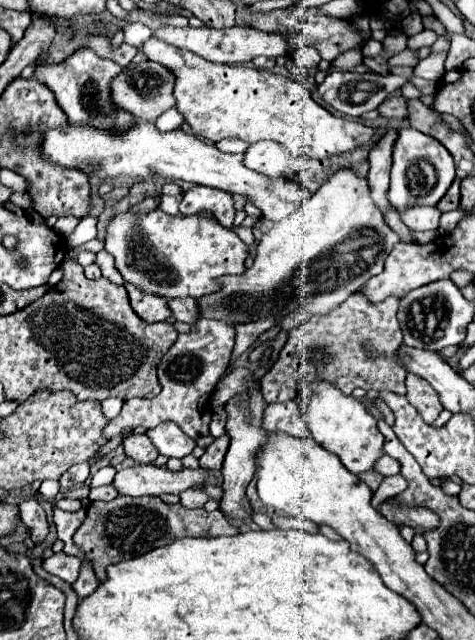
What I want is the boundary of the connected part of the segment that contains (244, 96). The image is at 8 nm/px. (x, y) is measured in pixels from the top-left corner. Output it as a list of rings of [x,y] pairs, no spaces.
[[[149,37],[141,49],[149,61],[157,61],[163,67],[167,67],[175,75],[175,101],[179,113],[185,117],[185,121],[191,125],[195,135],[201,135],[213,143],[225,139],[225,137],[235,137],[243,139],[247,143],[257,143],[257,141],[277,141],[281,143],[291,155],[305,155],[313,159],[325,159],[331,155],[341,155],[349,153],[357,147],[363,147],[365,143],[371,143],[375,129],[359,123],[359,121],[349,121],[343,117],[331,115],[327,109],[323,109],[311,93],[307,91],[305,85],[301,85],[295,79],[263,71],[263,69],[253,69],[253,67],[243,67],[243,65],[221,65],[221,63],[211,63],[191,51],[183,51],[177,47],[171,47],[169,43],[163,43],[161,39]]]

